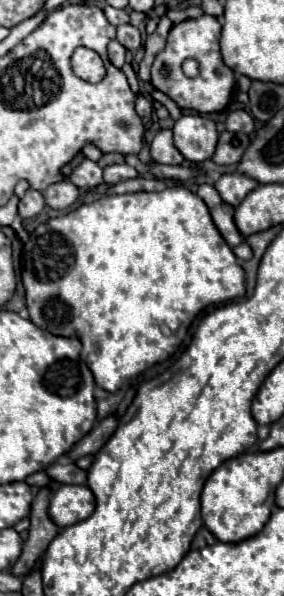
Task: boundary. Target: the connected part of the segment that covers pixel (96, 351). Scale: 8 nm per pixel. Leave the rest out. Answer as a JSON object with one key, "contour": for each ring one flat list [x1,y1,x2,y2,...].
{"contour":[[172,186,162,192,134,192,134,194,111,194,94,200,90,204,82,204,76,210,68,212,66,216,58,216,48,220,46,224,40,224,30,234,30,260,26,262,26,270,22,272,22,282,26,288,26,306,30,312,30,320,40,326,42,330,54,334,54,336,66,336,66,338,78,338,82,342,82,360,88,364,96,378,96,386,106,392,120,390,126,382,130,382,136,374,144,372,152,364,158,364,166,360,170,354,178,350,178,346,184,340,184,332,190,328,192,320,198,312,202,312,210,304,242,298,244,288,244,270,238,264,236,254,226,244,226,240,220,236,218,228,212,222,212,216,204,204,202,198,192,194,190,190,182,186]]}

